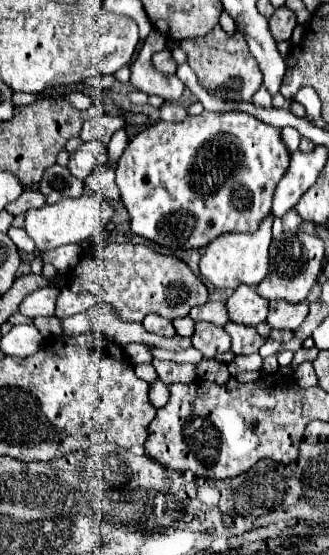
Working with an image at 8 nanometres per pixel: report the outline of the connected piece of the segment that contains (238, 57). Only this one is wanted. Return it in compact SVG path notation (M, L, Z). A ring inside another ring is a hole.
M216 26L206 36L182 40L180 48L186 52L186 62L196 72L202 88L226 102L252 102L254 94L262 86L262 72L258 70L258 64L254 62L254 56L250 54L248 44L238 30L228 34L220 26Z

